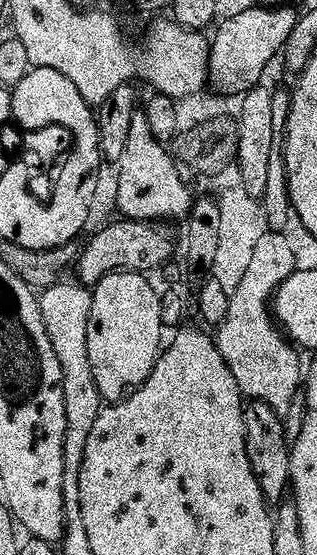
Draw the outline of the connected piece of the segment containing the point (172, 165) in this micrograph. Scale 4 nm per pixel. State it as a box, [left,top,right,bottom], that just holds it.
[116,112,195,223]

